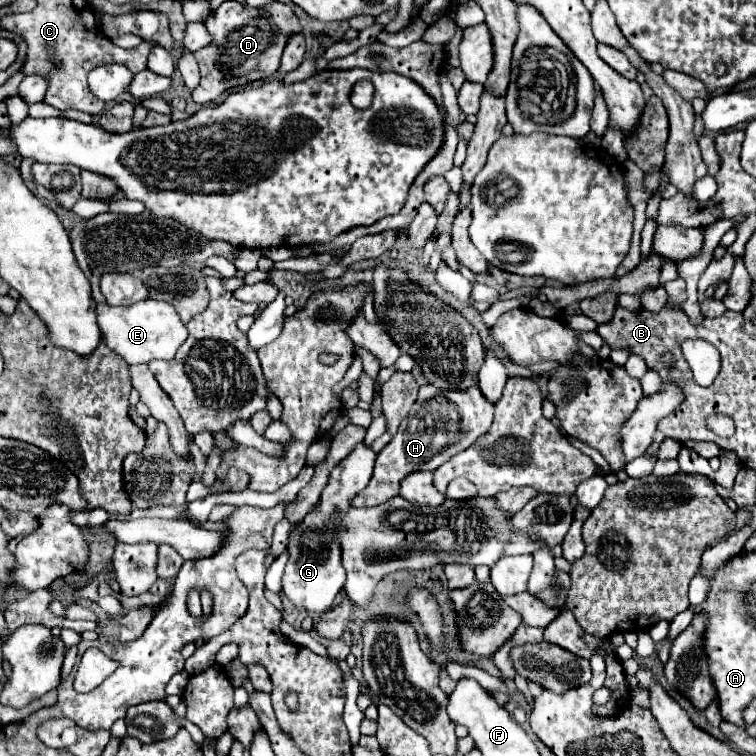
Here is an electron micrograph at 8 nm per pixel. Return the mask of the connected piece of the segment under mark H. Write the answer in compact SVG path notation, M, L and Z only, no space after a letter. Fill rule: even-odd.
M429 384L419 386L413 410L409 410L405 422L401 422L401 430L397 430L391 442L377 454L369 486L351 500L351 506L377 506L393 496L399 496L399 484L407 474L419 470L433 472L453 458L453 454L467 450L479 436L483 436L493 422L493 412L495 404L491 404L477 386L467 390L441 390Z

